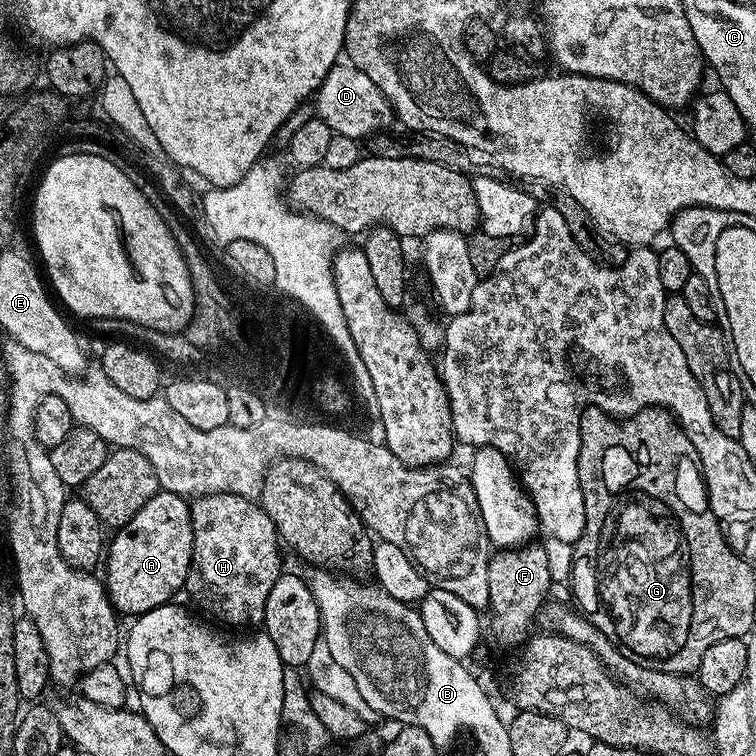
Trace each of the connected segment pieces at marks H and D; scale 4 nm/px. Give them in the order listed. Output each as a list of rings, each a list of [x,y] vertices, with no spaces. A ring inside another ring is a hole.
[[[229,492],[197,496],[191,501],[190,507],[194,530],[194,550],[186,581],[186,592],[192,595],[192,600],[198,607],[205,608],[212,616],[217,616],[221,620],[219,621],[221,625],[263,625],[266,598],[270,598],[270,590],[274,582],[282,575],[282,568],[280,568],[282,544],[276,535],[274,522],[270,522],[270,514],[266,514],[266,510],[260,507],[255,499]]]
[[[337,62],[328,71],[326,78],[314,93],[316,115],[337,136],[354,138],[364,142],[377,134],[383,133],[391,124],[394,124],[392,104],[384,97],[382,90],[362,74],[350,62]],[[368,136],[368,137],[367,137]]]

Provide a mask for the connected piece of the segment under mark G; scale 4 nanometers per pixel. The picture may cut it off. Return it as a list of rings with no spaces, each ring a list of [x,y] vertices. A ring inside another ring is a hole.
[[[637,496],[628,498],[623,501],[624,504],[620,508],[620,513],[616,516],[616,525],[612,528],[612,537],[608,540],[608,552],[599,553],[599,590],[600,602],[603,611],[608,611],[608,616],[612,619],[611,631],[616,631],[615,639],[618,641],[619,647],[625,653],[631,654],[636,658],[645,658],[649,656],[649,661],[659,662],[668,656],[674,655],[682,649],[683,643],[686,642],[687,632],[690,630],[690,622],[692,618],[692,578],[688,571],[688,558],[684,547],[684,534],[680,530],[679,522],[676,521],[671,511],[666,507],[663,499],[654,496]]]

